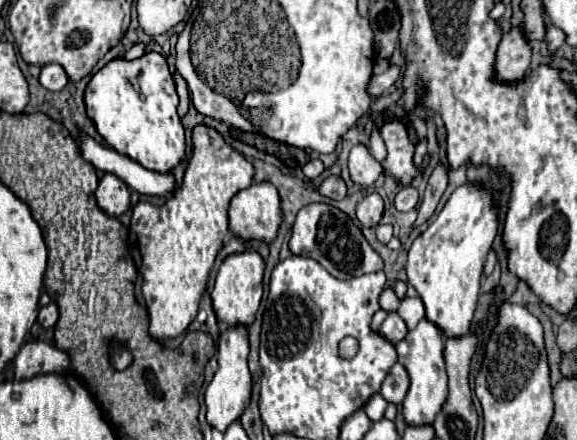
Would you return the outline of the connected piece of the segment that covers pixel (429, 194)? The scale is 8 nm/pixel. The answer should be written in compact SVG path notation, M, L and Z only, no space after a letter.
M438 164L428 178L428 186L424 190L424 196L422 196L422 202L418 208L418 218L416 218L414 226L422 226L434 214L434 210L440 202L440 196L446 190L446 184L448 184L448 168Z

